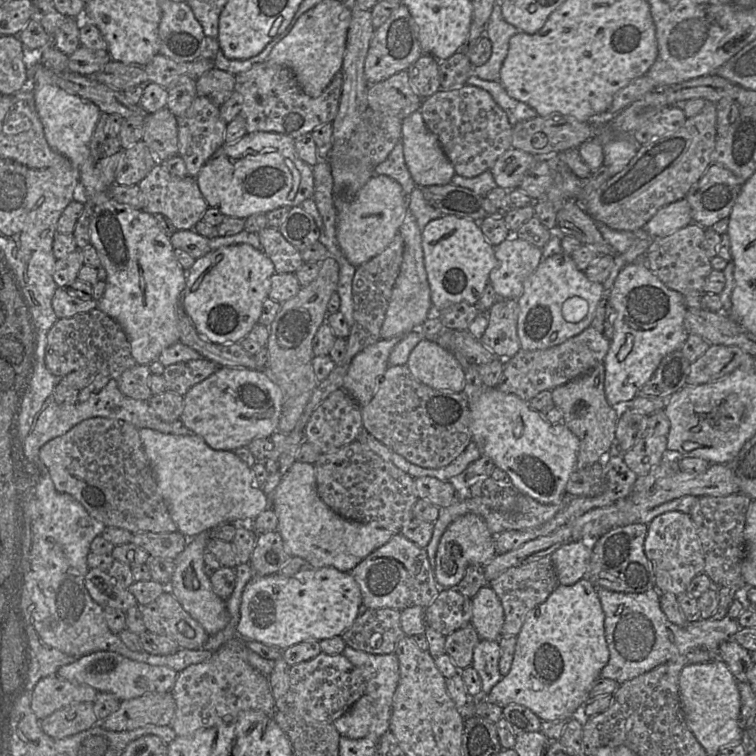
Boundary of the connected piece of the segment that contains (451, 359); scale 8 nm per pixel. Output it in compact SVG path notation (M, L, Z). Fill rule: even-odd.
M422 339L406 365L415 379L433 389L463 392L464 369L450 351L434 340Z

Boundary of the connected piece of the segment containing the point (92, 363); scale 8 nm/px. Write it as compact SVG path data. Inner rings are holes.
M98 308L70 318L57 319L48 332L45 364L57 378L85 369L117 378L137 363L122 327Z

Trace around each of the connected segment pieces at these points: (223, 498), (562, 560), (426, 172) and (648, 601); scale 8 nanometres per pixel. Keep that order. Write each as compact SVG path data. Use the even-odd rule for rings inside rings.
M142 428L139 436L177 531L188 539L219 525L255 519L267 509L267 496L256 485L251 467L234 451L212 449L196 434L174 435Z
M582 538L566 543L549 556L559 584L572 585L584 577L591 557L592 539L598 538Z
M420 110L403 119L401 140L406 166L417 186L451 182L454 167L437 136L426 126Z
M596 587L596 592L605 615L605 638L610 653L609 661L602 668L600 677L613 679L619 684L694 649L718 653L719 645L733 639L740 629L737 619L728 614L720 620L699 618L684 626L677 626L662 611L660 595L655 587L642 593L615 592Z

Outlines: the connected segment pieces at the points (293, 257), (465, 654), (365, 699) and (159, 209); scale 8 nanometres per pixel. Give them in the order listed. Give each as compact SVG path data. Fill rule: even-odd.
M267 227L257 234L276 273L295 273L304 263L301 252L284 238L279 229Z
M471 622L446 636L445 653L460 671L472 665L473 651L480 639Z
M364 694L333 724L341 736L350 739L364 738L375 717L375 707L370 696Z
M157 163L138 185L144 195L144 207L142 210L150 214L166 216L176 230L193 229L209 208L199 189L196 178L189 175L185 177L173 176L161 163Z

